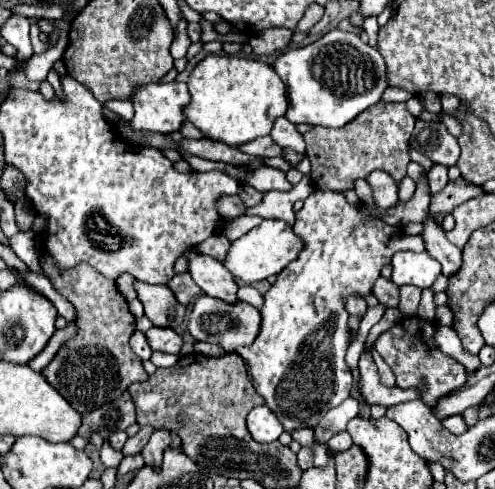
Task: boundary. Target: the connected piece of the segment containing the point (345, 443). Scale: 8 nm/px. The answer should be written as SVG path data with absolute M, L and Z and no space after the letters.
M340 431L340 433L336 433L336 435L328 441L328 447L330 447L330 449L336 449L336 451L346 451L348 447L352 447L352 439L350 439L350 435L348 435L346 431Z

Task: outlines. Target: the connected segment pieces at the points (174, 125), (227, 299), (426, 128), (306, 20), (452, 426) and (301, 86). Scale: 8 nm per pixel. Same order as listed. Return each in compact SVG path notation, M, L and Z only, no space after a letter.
M152 83L140 87L132 103L136 115L126 123L132 131L150 131L170 135L180 131L184 125L184 107L190 103L190 93L186 83Z
M188 251L188 259L190 259L188 273L202 289L202 293L216 297L224 303L238 303L236 279L220 261L194 251Z
M418 119L410 139L410 147L430 157L434 163L440 163L446 167L456 165L460 157L460 147L456 143L456 137L448 133L444 123Z
M310 3L310 7L306 9L306 13L304 13L304 17L298 21L298 25L296 25L296 29L294 31L308 31L314 23L318 23L320 21L320 17L324 15L324 7L320 7L320 5L316 5L316 3Z
M452 415L452 417L442 419L442 427L448 429L452 435L460 435L468 429L468 427L464 427L464 419L460 415Z
M330 29L326 35L322 35L318 41L306 47L288 49L274 61L274 69L288 87L290 105L286 117L294 125L308 123L308 125L322 125L322 127L344 127L346 123L356 119L362 111L366 111L370 105L378 103L384 89L388 87L384 57L374 47L370 47L360 35L344 33L340 29Z

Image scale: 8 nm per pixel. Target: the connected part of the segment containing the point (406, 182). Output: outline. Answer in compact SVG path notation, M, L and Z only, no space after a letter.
M406 176L399 184L399 199L406 202L412 198L416 190L416 184Z

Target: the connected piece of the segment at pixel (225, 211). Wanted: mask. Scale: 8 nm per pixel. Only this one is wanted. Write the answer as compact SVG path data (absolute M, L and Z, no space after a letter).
M238 195L224 197L218 205L220 205L220 215L224 219L236 219L236 217L244 215L244 211L246 211L246 207L244 207L244 203L242 203L242 199Z

